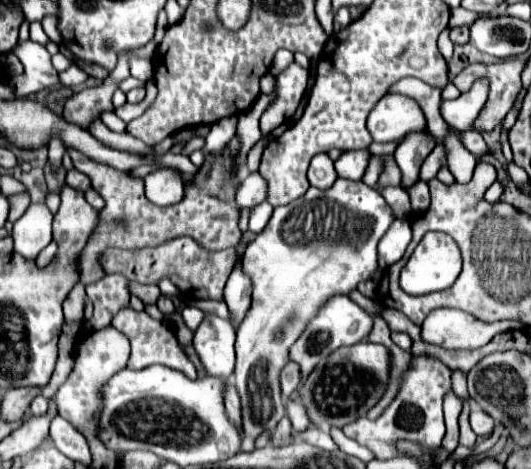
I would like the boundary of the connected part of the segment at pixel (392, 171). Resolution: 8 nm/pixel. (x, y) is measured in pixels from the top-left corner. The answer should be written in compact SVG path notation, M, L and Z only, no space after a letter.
M382 155L380 159L384 163L384 171L380 173L380 179L378 179L380 186L399 186L402 175L394 157Z

